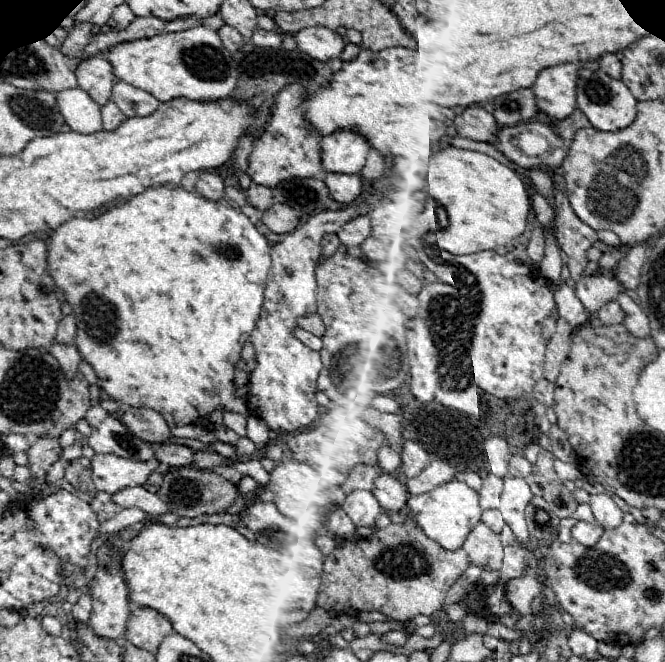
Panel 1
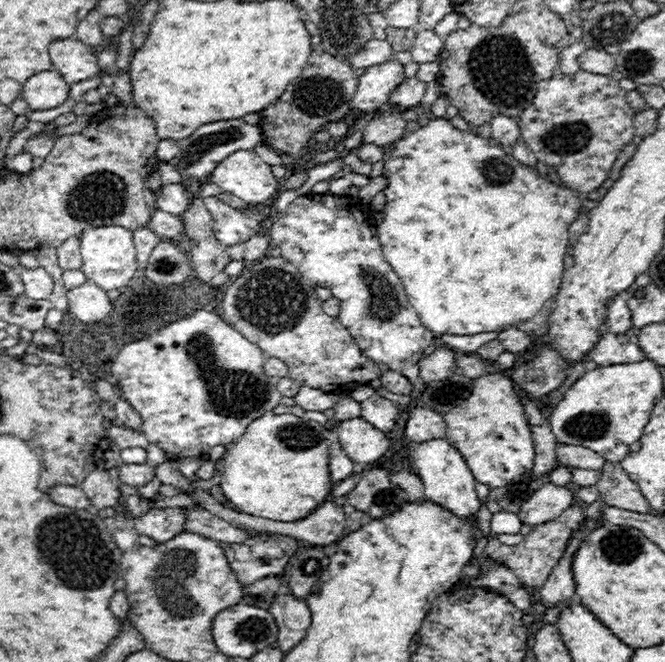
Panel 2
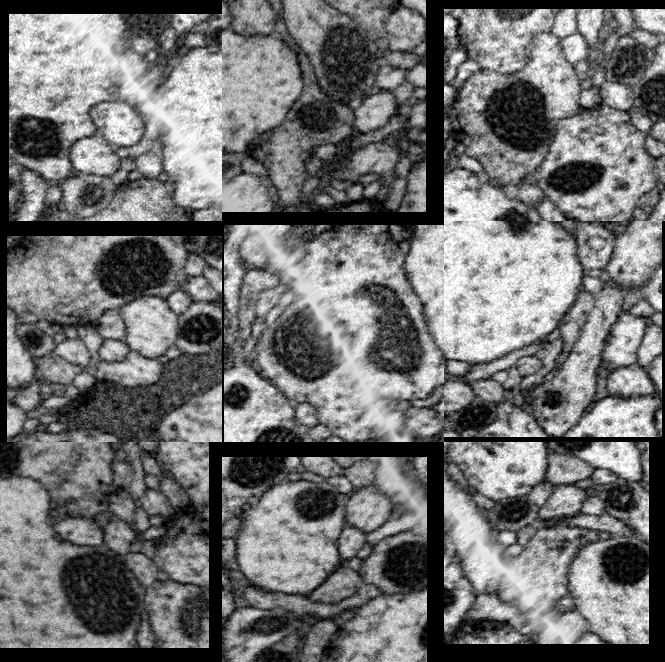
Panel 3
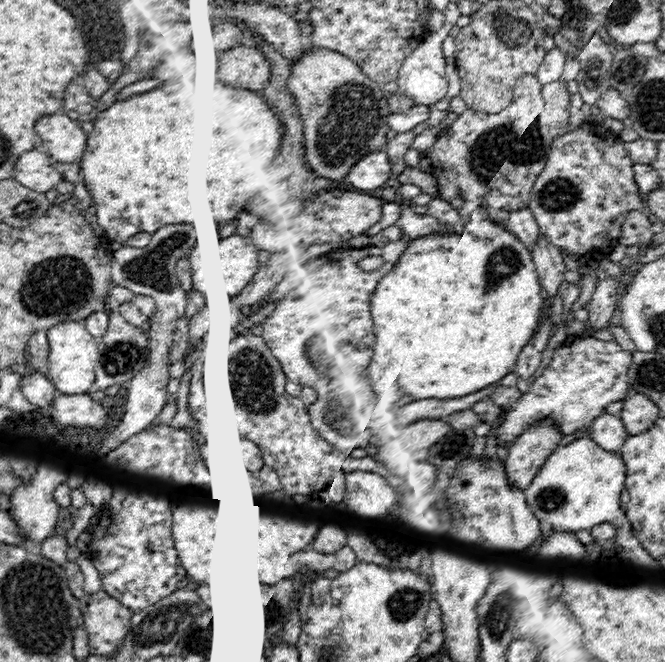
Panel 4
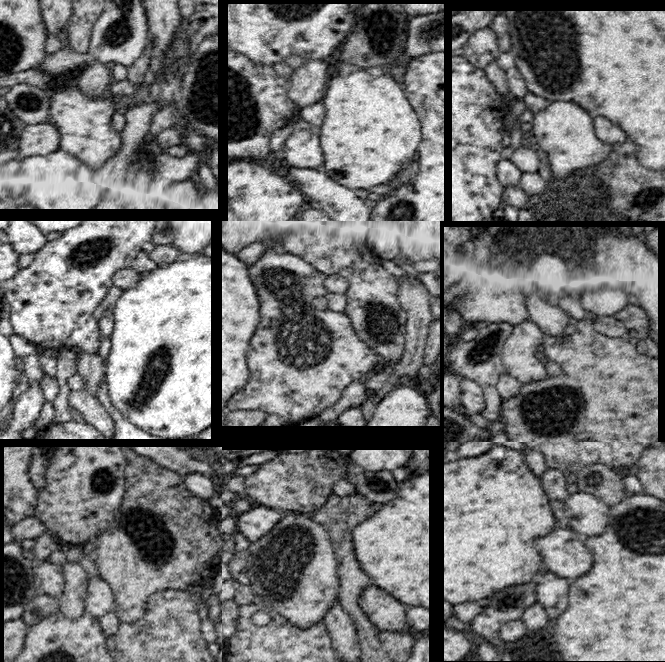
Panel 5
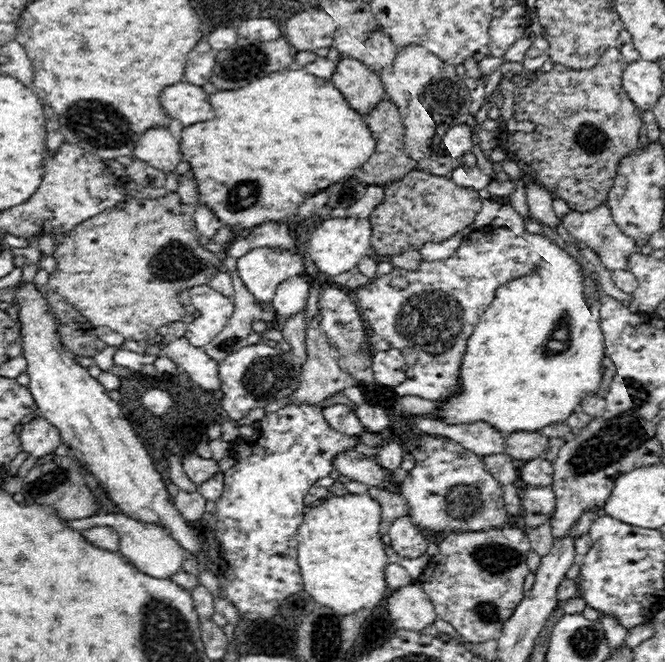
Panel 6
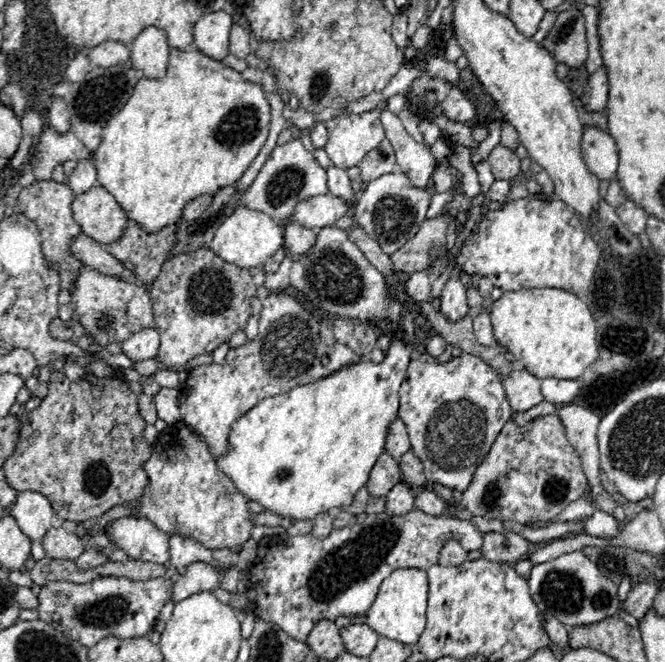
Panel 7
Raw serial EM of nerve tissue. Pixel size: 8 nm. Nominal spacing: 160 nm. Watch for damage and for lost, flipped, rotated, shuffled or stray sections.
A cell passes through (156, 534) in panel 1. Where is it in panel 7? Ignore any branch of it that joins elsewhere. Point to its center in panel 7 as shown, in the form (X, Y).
(192, 132)

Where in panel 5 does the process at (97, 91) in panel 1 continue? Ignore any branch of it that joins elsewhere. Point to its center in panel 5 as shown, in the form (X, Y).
(2, 261)

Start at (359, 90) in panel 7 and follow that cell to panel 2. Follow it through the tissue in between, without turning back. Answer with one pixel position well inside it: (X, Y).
(97, 178)

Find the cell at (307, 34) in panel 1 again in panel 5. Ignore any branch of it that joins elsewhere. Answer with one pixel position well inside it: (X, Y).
(37, 138)

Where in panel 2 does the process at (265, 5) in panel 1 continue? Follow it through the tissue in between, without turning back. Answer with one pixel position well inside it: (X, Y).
(560, 587)

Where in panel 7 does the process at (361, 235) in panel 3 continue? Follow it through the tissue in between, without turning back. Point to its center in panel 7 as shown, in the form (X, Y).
(286, 352)

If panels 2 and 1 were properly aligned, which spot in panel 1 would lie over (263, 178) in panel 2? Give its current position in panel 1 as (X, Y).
(283, 472)

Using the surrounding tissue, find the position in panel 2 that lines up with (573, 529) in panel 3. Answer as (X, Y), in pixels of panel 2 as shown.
(568, 522)

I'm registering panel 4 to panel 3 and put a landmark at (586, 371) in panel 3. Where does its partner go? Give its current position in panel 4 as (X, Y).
(567, 400)

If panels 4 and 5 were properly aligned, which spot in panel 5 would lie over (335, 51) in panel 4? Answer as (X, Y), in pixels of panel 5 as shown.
(308, 645)

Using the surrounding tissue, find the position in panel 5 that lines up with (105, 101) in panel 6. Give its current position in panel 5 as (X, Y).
(644, 553)

